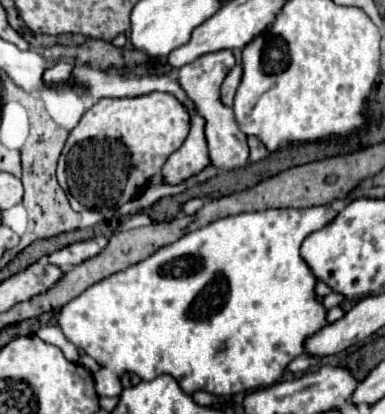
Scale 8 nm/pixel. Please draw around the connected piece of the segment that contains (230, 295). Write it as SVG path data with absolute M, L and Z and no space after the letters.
M309 207L309 209L267 209L267 211L259 211L259 213L239 213L239 215L233 215L233 217L217 219L215 223L209 223L209 225L197 229L197 231L191 231L191 233L183 235L179 241L161 247L157 253L153 253L145 261L141 261L137 265L131 265L125 271L113 273L111 277L95 283L85 293L75 297L71 303L67 303L59 311L61 313L61 329L65 333L65 337L75 347L83 349L89 357L93 357L99 363L99 371L95 373L97 393L101 397L119 397L119 391L123 389L121 383L119 383L119 377L123 373L135 373L143 381L151 381L151 379L167 373L167 375L177 379L177 383L181 385L181 389L185 393L207 391L207 393L217 395L217 397L231 397L231 395L237 395L237 393L251 393L259 387L263 389L263 387L269 387L269 385L277 383L285 375L287 365L299 353L305 353L303 343L311 335L315 335L315 331L321 331L323 327L329 325L327 309L323 307L323 303L317 301L317 295L315 295L317 279L315 279L315 275L311 275L311 267L307 267L307 263L303 263L303 257L299 255L299 247L301 247L301 243L307 235L323 229L327 223L331 223L331 219L335 219L335 215L337 215L337 211L331 209L331 207Z

